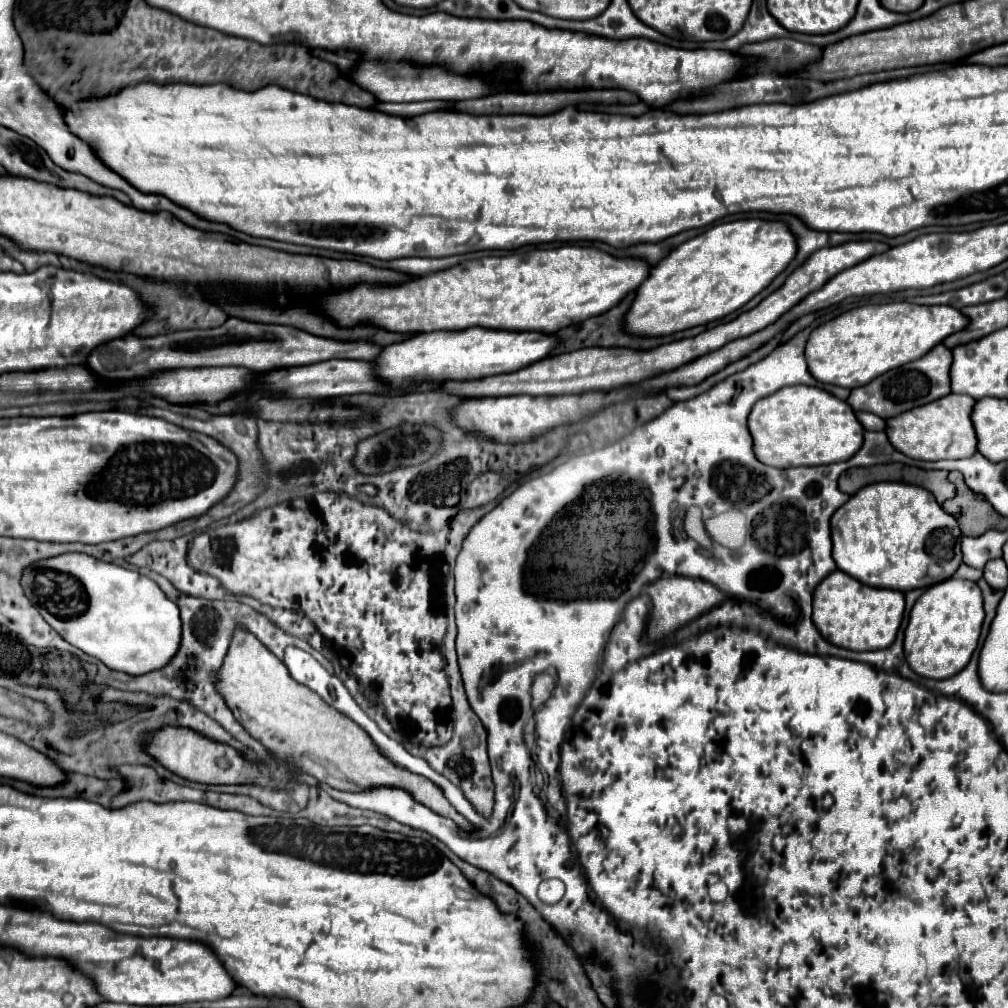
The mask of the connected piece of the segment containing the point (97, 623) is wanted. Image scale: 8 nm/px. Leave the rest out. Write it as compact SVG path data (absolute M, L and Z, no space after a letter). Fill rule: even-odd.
M68 552L54 558L34 562L22 576L22 588L32 604L40 610L40 616L72 646L104 662L108 668L140 676L162 668L176 654L180 646L180 614L178 606L170 602L156 582L150 578L126 570L122 566L96 560L82 552Z

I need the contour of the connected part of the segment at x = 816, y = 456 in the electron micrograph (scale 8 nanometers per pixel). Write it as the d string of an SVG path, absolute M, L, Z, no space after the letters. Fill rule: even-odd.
M786 386L758 400L748 422L758 460L776 468L846 462L864 444L864 426L852 406L818 386Z

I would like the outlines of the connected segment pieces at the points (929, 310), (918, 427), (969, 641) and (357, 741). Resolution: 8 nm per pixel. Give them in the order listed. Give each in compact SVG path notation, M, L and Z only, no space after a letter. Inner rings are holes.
M892 302L882 306L860 306L850 312L840 314L838 318L818 326L808 340L806 346L806 360L812 376L822 384L836 384L844 388L858 388L874 378L882 376L888 370L900 368L908 362L914 362L928 354L934 346L942 344L944 338L948 338L954 332L960 332L968 328L968 316L964 316L960 310L952 306L918 306L910 302Z
M962 394L944 396L932 404L912 408L912 412L904 412L900 416L894 416L892 420L886 420L888 424L886 434L896 450L914 460L944 460L944 458L956 460L972 456L978 452L978 438L970 418L974 404L976 400L972 396Z
M952 578L952 580L944 580L944 584L934 584L918 598L918 602L914 604L914 608L910 612L910 622L908 622L906 638L904 638L904 652L906 652L906 660L908 660L910 668L916 674L934 678L934 680L944 680L944 678L954 676L956 672L964 670L978 646L982 622L984 622L984 598L982 598L982 590L978 588L976 582Z
M236 628L230 640L230 648L228 654L216 674L216 690L218 694L224 698L224 702L228 704L228 708L232 710L234 718L244 724L244 728L258 740L264 744L264 748L268 748L272 754L276 754L280 760L286 760L288 764L294 764L298 770L314 776L318 782L326 782L330 778L336 780L350 780L354 782L358 788L368 788L368 786L396 786L396 788L404 788L408 790L418 802L422 802L424 806L432 808L434 812L438 812L440 816L452 818L458 826L462 826L464 830L470 830L466 818L462 818L452 806L450 802L442 796L442 790L432 784L430 780L416 776L404 768L398 768L394 764L390 764L382 754L378 754L376 746L372 744L372 740L366 736L366 732L362 732L360 726L356 726L352 720L346 720L344 716L340 716L338 712L332 712L332 708L328 708L310 688L306 688L304 684L298 684L288 668L284 666L282 660L278 660L252 632L248 632L246 628Z

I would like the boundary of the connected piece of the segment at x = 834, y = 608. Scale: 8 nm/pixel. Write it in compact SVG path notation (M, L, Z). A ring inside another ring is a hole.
M836 570L828 574L814 592L814 614L812 620L820 634L842 648L864 652L876 648L888 648L902 624L904 616L904 594L888 588L866 586L852 576Z

